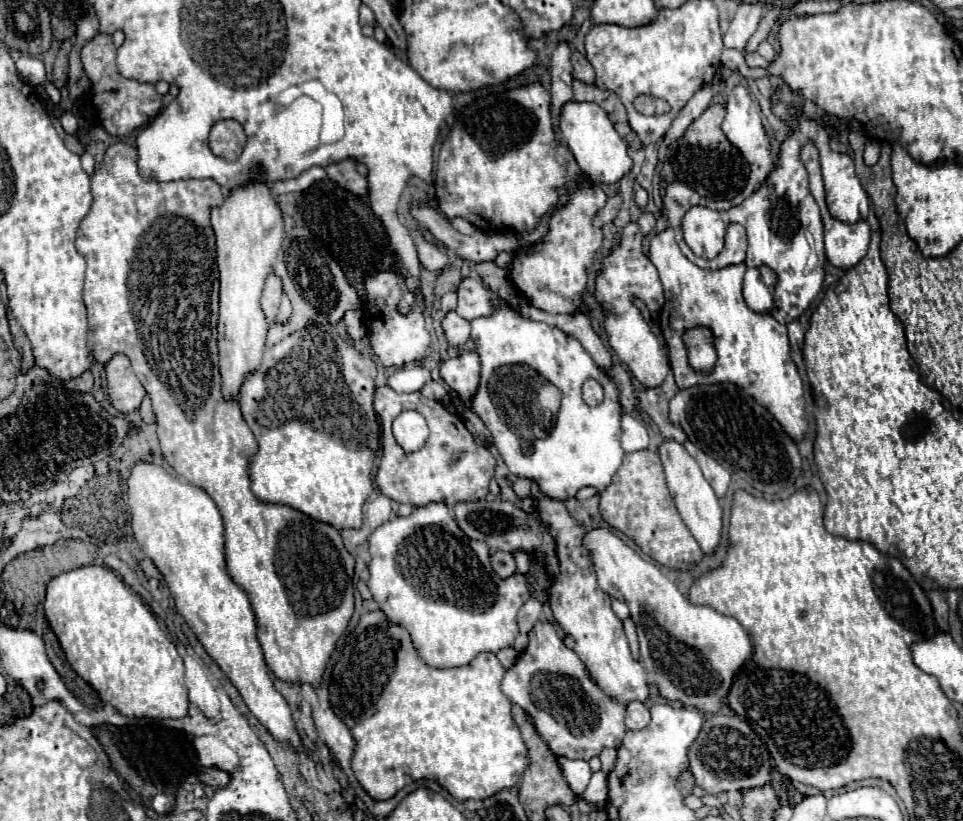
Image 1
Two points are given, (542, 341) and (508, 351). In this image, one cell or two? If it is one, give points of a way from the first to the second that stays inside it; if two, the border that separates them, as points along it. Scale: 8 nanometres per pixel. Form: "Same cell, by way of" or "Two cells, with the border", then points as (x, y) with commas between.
Same cell, by way of (515, 357)

